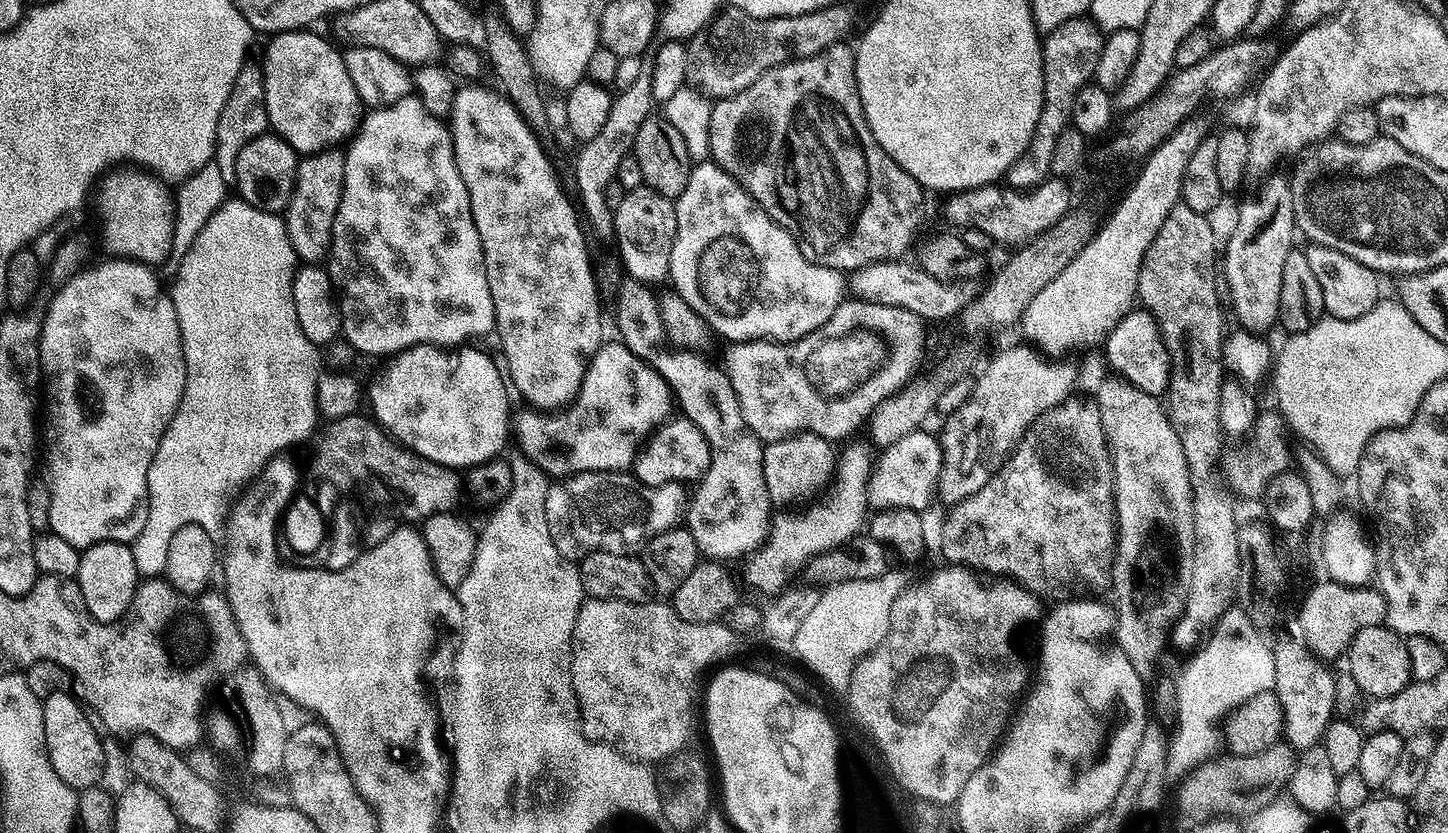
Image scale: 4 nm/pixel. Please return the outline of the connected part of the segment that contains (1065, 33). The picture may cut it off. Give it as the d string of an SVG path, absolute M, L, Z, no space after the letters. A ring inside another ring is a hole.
M1077 18L1058 26L1058 30L1047 33L1043 37L1044 50L1044 101L1042 114L1038 114L1038 122L1034 126L1034 136L1030 138L1030 146L1010 166L1006 177L1010 189L1031 190L1043 183L1050 176L1052 167L1050 158L1054 158L1054 146L1058 142L1058 134L1066 130L1072 123L1074 110L1074 94L1082 90L1082 86L1095 77L1098 66L1098 54L1104 45L1105 33L1099 24L1088 18Z

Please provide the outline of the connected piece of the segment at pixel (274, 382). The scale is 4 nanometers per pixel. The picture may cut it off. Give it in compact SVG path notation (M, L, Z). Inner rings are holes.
M229 198L224 201L222 206L218 206L218 210L214 210L214 214L210 214L210 222L206 222L206 226L202 226L202 234L198 234L198 238L194 238L194 242L190 246L190 250L182 258L182 262L175 265L174 271L176 271L176 277L172 280L172 288L170 284L170 295L174 302L174 310L178 314L178 330L180 331L180 341L182 342L182 350L184 351L184 361L186 362L186 386L184 387L184 393L182 394L182 402L178 402L178 410L174 414L174 418L170 418L170 422L166 426L166 430L162 434L160 439L160 445L158 450L154 454L154 458L150 462L150 470L148 471L148 513L146 514L146 526L142 526L142 530L136 535L136 539L131 541L130 547L134 554L134 566L140 571L141 577L144 578L156 578L164 572L164 566L166 564L166 554L168 553L168 543L170 538L174 538L174 534L178 530L182 530L182 526L187 524L197 524L202 526L208 532L213 534L219 533L218 530L222 528L222 523L226 518L226 504L224 508L224 499L227 498L232 488L239 489L242 485L245 485L248 481L251 481L254 477L259 475L259 472L264 468L265 464L274 456L278 456L287 453L287 448L292 448L295 444L300 444L307 438L308 432L304 429L304 412L312 412L316 407L316 387L320 381L322 375L322 367L320 368L320 352L321 349L317 345L310 342L310 338L306 338L306 334L302 334L302 326L298 326L298 310L294 310L294 294L292 293L292 279L296 273L298 267L298 261L296 258L296 251L294 246L290 246L290 238L288 237L288 231L284 225L283 215L275 212L267 212L266 210L258 210L258 206L250 206L250 202L241 200L239 198Z

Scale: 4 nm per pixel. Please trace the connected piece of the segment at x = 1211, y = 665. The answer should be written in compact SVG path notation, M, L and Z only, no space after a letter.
M1247 622L1241 623L1240 632L1228 632L1225 636L1209 639L1195 653L1196 656L1184 669L1176 680L1177 686L1177 718L1174 734L1170 740L1170 760L1173 765L1188 764L1195 766L1201 763L1202 758L1209 755L1208 747L1212 744L1212 726L1216 720L1221 721L1227 717L1239 704L1254 698L1254 694L1271 692L1276 687L1276 675L1274 674L1274 658L1272 648L1263 640L1261 629Z

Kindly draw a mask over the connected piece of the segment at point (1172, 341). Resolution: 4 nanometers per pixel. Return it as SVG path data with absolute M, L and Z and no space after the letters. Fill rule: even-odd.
M1182 202L1176 204L1174 210L1166 214L1166 222L1162 222L1162 230L1158 230L1158 238L1150 242L1150 250L1146 250L1142 258L1142 270L1138 274L1136 291L1139 303L1159 324L1168 358L1172 362L1172 373L1168 379L1166 393L1166 413L1174 430L1177 431L1178 438L1181 439L1192 483L1192 574L1184 612L1173 625L1170 637L1172 648L1192 648L1191 650L1199 649L1209 639L1208 631L1219 622L1220 615L1231 604L1233 607L1237 599L1236 584L1240 580L1238 534L1236 533L1238 519L1236 520L1236 512L1232 509L1233 497L1218 475L1218 457L1221 455L1220 436L1222 437L1222 425L1219 422L1219 394L1221 385L1226 381L1226 365L1223 361L1226 327L1224 328L1224 312L1220 309L1222 292L1221 289L1220 292L1216 289L1216 280L1218 284L1216 232L1208 220L1211 219L1205 213L1190 210L1190 206Z

